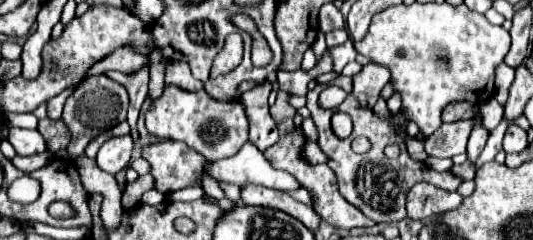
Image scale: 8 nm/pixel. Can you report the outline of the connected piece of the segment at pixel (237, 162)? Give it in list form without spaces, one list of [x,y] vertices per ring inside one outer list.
[[[247,142],[239,150],[239,154],[235,154],[233,158],[205,162],[205,172],[209,172],[215,180],[231,182],[237,186],[239,182],[259,182],[263,186],[275,186],[279,190],[299,190],[301,188],[295,176],[283,170],[275,170],[269,164],[269,160],[251,146],[251,142]]]

